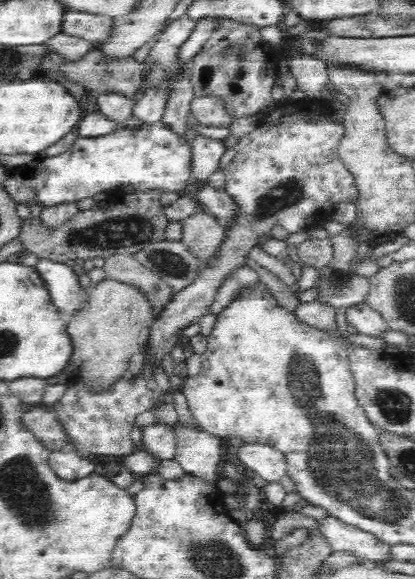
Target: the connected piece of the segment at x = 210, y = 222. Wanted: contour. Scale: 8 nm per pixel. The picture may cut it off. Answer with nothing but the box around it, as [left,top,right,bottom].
[182,208,226,264]

